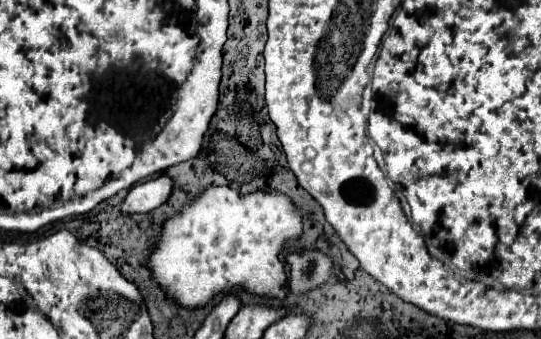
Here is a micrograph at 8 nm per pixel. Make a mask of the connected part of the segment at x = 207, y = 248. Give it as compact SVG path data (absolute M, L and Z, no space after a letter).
M209 185L203 193L181 205L179 213L173 213L163 225L161 233L155 237L155 245L147 257L147 267L155 283L171 297L179 307L195 311L205 307L215 295L229 291L231 287L241 287L259 297L285 299L287 297L287 273L281 253L289 239L299 239L303 235L303 213L301 209L281 191L259 189L247 195L239 195L229 187Z

